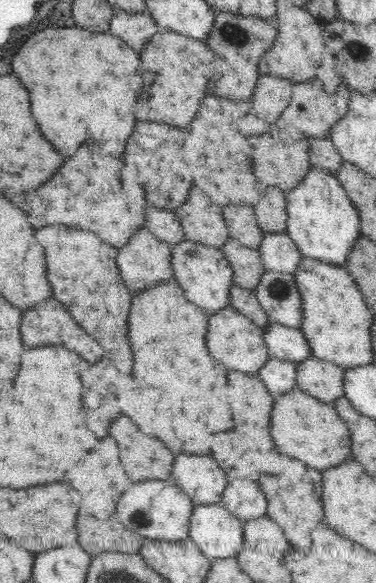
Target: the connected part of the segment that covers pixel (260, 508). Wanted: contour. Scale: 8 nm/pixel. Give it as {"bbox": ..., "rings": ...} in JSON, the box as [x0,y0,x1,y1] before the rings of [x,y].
{"bbox":[223,479,268,521],"rings":[[[229,479],[223,494],[223,506],[239,521],[267,517],[268,500],[256,481]]]}

